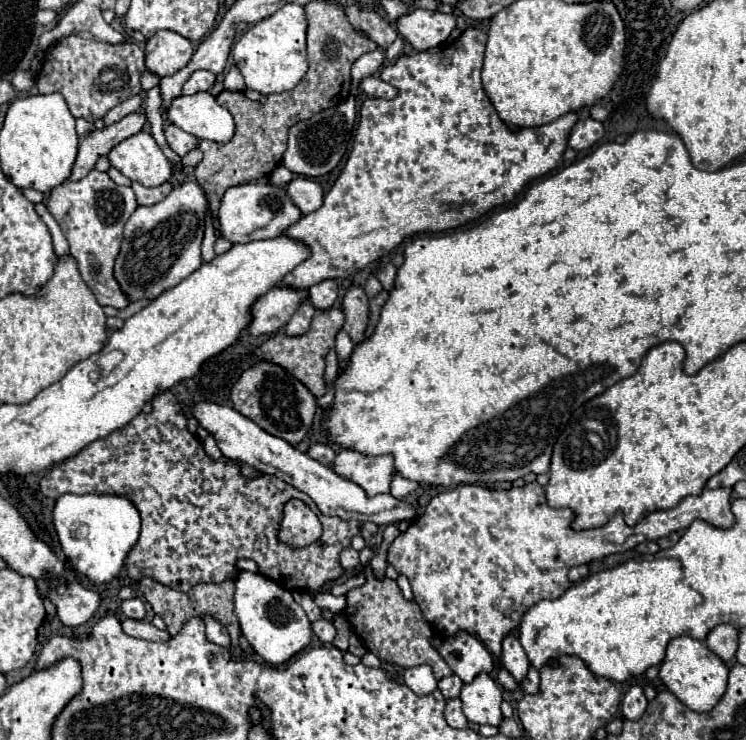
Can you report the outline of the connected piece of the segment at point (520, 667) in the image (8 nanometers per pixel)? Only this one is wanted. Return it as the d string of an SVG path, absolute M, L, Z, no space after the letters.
M507 636L503 640L503 666L521 686L521 682L525 680L527 670L529 670L529 660L527 660L525 650L521 648L521 644L515 636Z

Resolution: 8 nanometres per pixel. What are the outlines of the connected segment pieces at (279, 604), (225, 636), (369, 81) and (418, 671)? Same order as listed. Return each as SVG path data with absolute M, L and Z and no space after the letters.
M239 572L235 590L235 614L241 624L241 632L253 650L267 662L267 664L283 664L293 654L301 652L311 644L313 630L311 622L307 620L305 610L293 600L289 590L271 582L269 578L253 572Z
M205 614L205 616L201 616L201 618L203 618L205 626L207 626L207 640L213 640L213 642L219 644L219 646L231 646L229 632L225 630L223 624L219 624L219 622L217 622L213 616L209 616L209 614Z
M367 76L359 82L359 92L369 98L393 98L397 92L393 86L385 84L379 76Z
M415 666L415 668L407 668L405 670L405 684L417 694L417 696L425 696L429 692L433 692L437 688L437 680L431 672L429 666Z

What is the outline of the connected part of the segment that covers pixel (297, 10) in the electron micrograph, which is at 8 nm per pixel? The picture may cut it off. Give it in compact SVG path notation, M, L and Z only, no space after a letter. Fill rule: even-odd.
M285 4L275 14L253 24L243 32L231 50L235 66L245 78L247 90L257 90L259 94L275 94L293 90L301 78L307 74L307 56L305 56L305 32L307 32L307 14L303 6Z

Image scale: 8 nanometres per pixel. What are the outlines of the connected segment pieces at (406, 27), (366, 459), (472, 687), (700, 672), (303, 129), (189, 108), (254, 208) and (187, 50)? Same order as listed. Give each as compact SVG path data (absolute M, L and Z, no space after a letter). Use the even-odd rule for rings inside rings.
M419 8L407 16L401 16L397 28L401 36L415 36L415 48L425 52L449 38L455 30L455 16Z
M341 450L331 466L339 476L359 484L367 496L389 492L395 474L391 456L361 456L349 450Z
M489 674L477 676L473 684L465 684L461 690L461 702L463 702L463 714L471 724L501 724L501 690L497 688L495 680Z
M677 636L667 646L667 656L661 662L659 678L665 682L669 692L673 692L687 708L691 708L693 712L709 712L725 694L729 668L701 640Z
M349 98L335 108L327 108L311 116L309 120L297 122L289 130L289 146L287 146L287 152L283 154L283 166L289 168L293 174L307 176L307 178L329 174L347 152L347 146L353 136L355 118L357 118L355 98Z
M209 92L179 96L173 100L167 116L177 128L197 136L199 140L227 144L235 136L233 116L219 106Z
M249 182L241 186L233 186L225 192L219 208L219 222L221 232L231 242L253 242L253 240L267 240L277 238L285 228L289 228L293 222L301 218L301 210L293 204L293 200L287 196L283 186L271 186L265 182Z
M159 30L147 40L145 46L145 66L149 72L163 76L173 76L177 70L189 64L193 56L193 46L177 32Z

